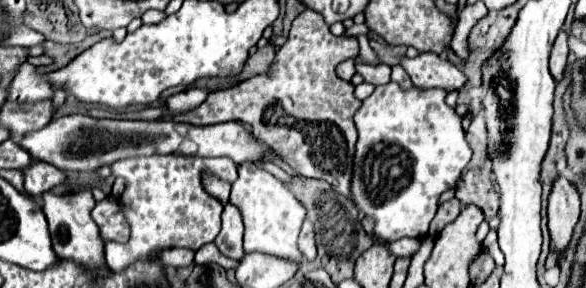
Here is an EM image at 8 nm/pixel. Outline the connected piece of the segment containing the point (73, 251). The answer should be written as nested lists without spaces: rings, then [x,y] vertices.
[[[77,190],[77,192],[63,194],[63,196],[57,196],[53,192],[43,194],[43,212],[49,222],[53,252],[59,258],[71,258],[91,268],[101,268],[105,266],[105,254],[103,254],[103,240],[99,236],[99,228],[91,218],[93,206],[95,206],[95,198],[89,190],[85,192]]]

